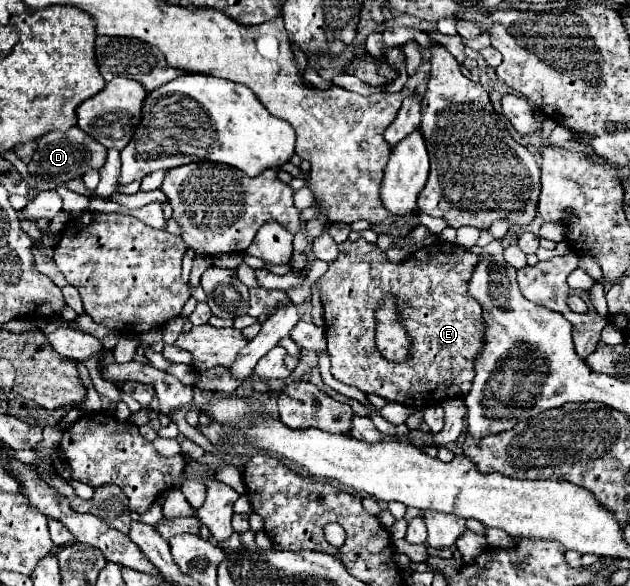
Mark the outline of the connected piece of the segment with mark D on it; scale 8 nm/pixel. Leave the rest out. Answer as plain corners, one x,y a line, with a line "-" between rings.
75,125
65,133
51,131
51,133
43,135
37,141
37,149
35,149
33,159
27,165
27,169
29,169
29,175
33,175
45,183
67,183
75,177
85,175
89,169
99,169
105,161
105,155
107,155
107,149

